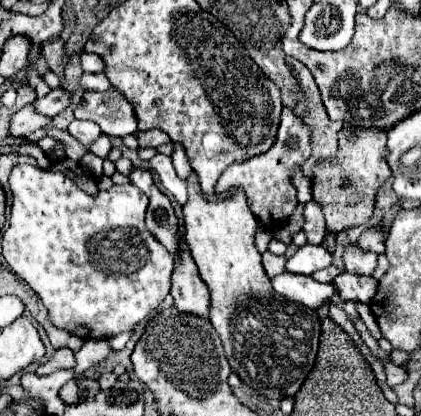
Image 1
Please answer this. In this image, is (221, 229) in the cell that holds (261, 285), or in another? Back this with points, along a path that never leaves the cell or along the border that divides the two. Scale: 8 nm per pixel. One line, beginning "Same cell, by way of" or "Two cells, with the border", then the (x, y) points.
Same cell, by way of (245, 259)

